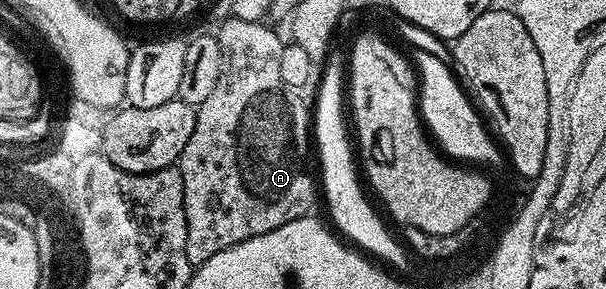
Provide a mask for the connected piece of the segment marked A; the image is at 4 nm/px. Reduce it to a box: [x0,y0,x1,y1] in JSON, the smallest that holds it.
[177,16,317,267]

